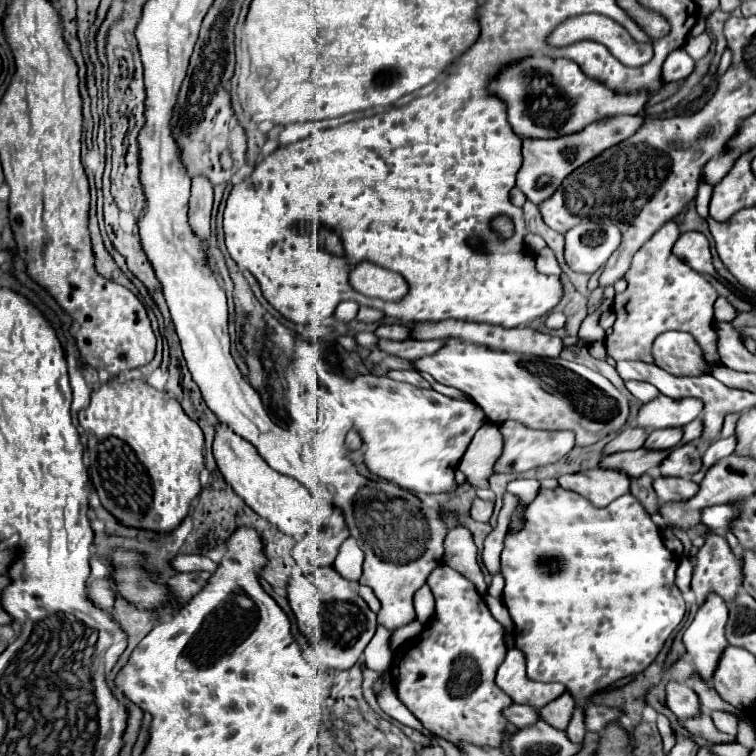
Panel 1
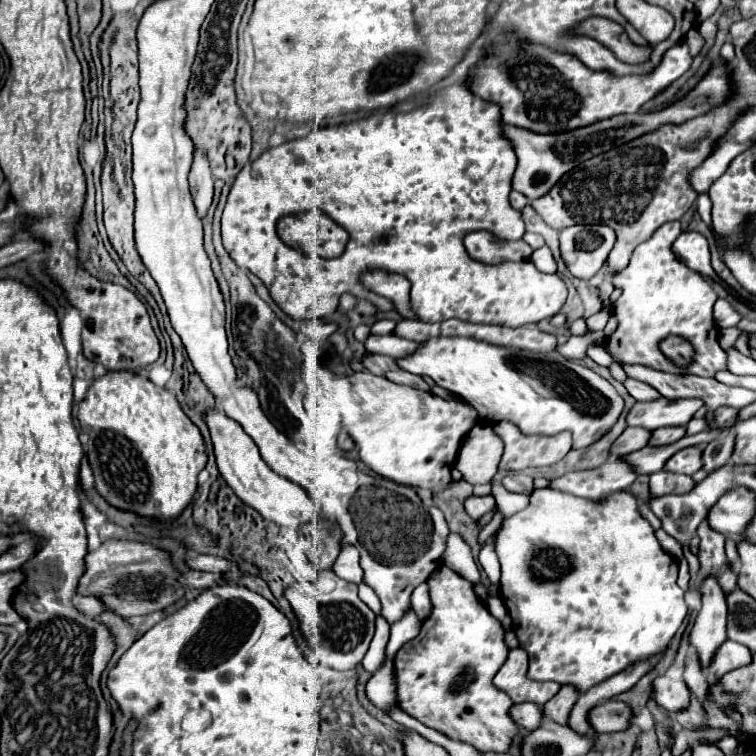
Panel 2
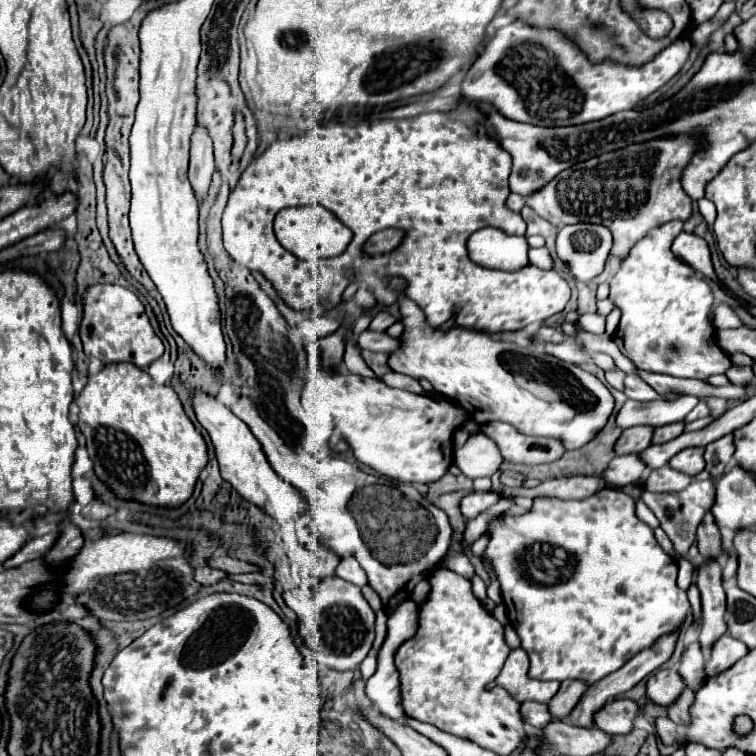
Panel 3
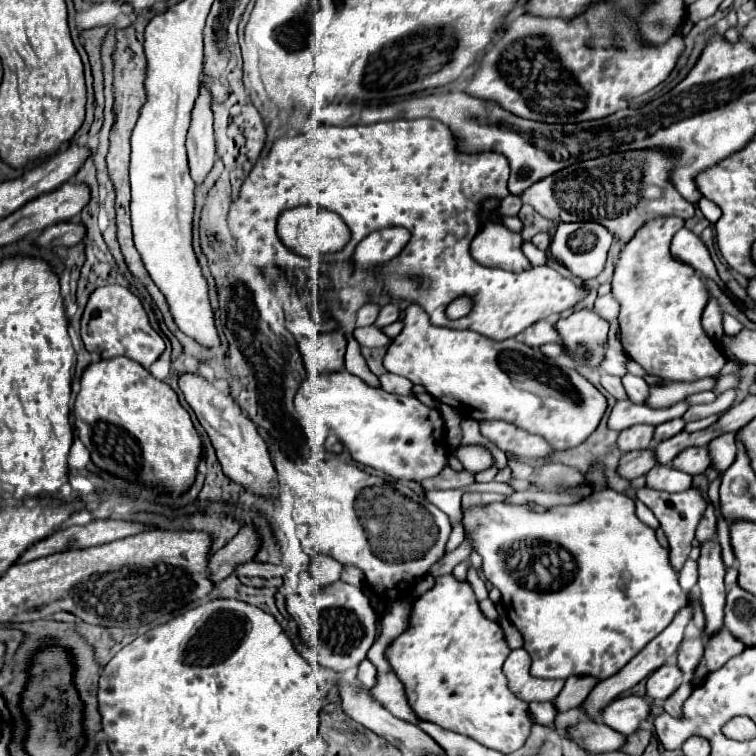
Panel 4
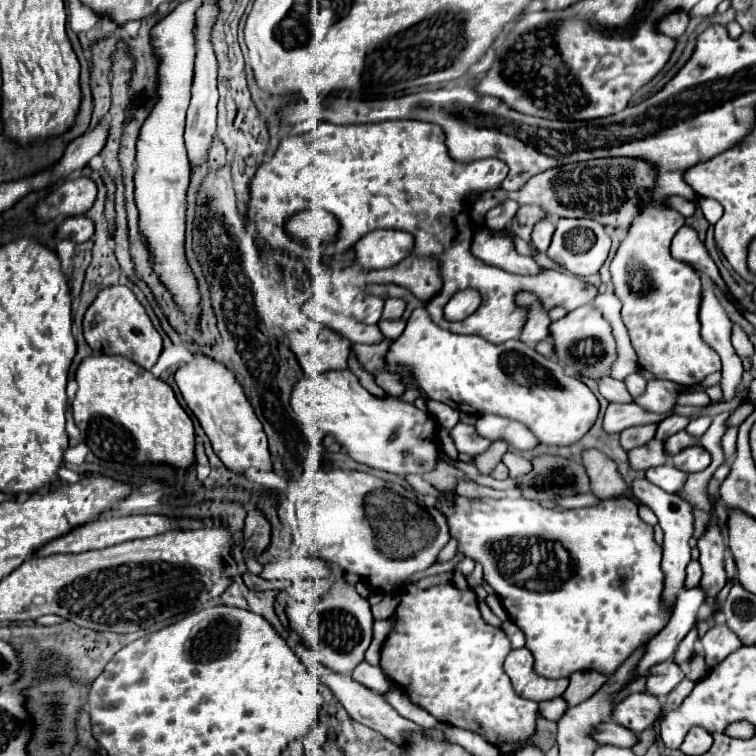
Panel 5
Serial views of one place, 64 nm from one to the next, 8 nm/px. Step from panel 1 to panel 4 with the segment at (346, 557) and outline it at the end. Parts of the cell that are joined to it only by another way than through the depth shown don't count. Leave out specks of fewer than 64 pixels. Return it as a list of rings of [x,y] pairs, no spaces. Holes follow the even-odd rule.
[[[343,566],[340,579],[348,584],[352,584],[357,587],[363,586],[365,581],[364,574],[361,570],[353,566]]]

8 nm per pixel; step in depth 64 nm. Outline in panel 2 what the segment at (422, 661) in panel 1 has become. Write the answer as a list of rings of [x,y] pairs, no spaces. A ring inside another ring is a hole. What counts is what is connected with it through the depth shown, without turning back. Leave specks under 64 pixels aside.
[[[440,566],[428,578],[428,586],[432,598],[432,614],[422,622],[420,634],[414,640],[406,642],[394,658],[398,706],[428,728],[434,728],[440,734],[448,736],[450,740],[470,744],[480,752],[508,752],[512,738],[518,732],[518,726],[508,716],[512,700],[506,692],[498,690],[492,684],[492,678],[508,656],[508,646],[504,644],[504,628],[474,594],[474,586],[454,570]]]

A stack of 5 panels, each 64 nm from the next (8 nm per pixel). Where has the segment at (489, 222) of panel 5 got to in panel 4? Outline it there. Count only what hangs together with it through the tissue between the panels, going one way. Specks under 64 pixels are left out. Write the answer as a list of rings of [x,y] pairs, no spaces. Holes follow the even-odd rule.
[[[510,194],[510,196],[506,196],[506,198],[500,202],[498,214],[502,214],[502,216],[516,216],[516,214],[520,212],[520,208],[522,208],[520,198],[514,196],[514,194]]]

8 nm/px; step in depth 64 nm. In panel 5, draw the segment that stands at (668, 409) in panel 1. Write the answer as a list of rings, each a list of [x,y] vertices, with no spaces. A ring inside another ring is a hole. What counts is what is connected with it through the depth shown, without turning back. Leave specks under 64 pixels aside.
[[[636,402],[610,404],[604,414],[604,430],[612,434],[612,432],[622,432],[624,428],[630,428],[630,426],[638,426],[638,424],[658,424],[670,414],[674,412],[666,412],[666,414],[648,412],[640,408]]]

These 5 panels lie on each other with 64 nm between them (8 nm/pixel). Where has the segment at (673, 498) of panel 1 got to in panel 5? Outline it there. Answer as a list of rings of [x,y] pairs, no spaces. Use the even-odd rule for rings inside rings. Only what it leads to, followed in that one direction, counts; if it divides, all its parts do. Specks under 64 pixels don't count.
[[[664,464],[664,466],[656,466],[652,470],[646,470],[646,478],[666,492],[680,492],[680,486],[684,486],[686,474],[678,468],[674,468],[672,464]]]

